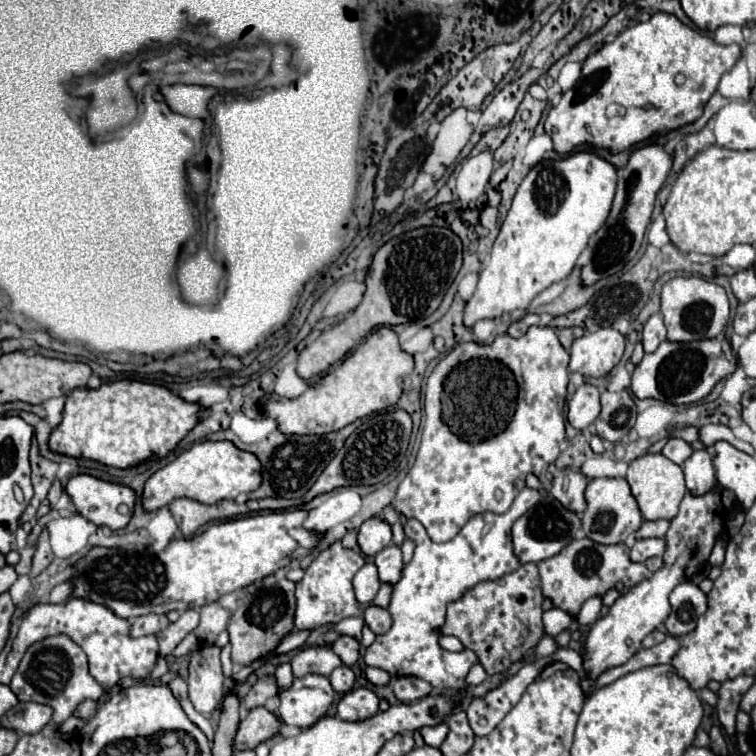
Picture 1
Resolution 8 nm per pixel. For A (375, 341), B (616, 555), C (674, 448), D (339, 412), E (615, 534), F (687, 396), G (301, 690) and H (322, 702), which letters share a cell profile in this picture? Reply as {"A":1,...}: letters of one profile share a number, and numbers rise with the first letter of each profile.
{"A":1,"B":2,"C":3,"D":1,"E":4,"F":5,"G":6,"H":6}

